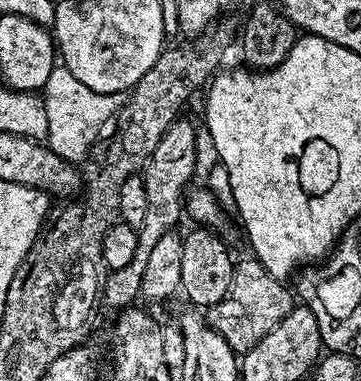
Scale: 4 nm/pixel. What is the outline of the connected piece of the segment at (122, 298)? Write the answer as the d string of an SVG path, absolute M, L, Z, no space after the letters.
M185 117L175 119L174 124L160 137L156 149L146 160L144 170L141 172L144 181L144 190L148 197L148 210L144 221L136 230L138 232L138 244L136 253L124 269L110 271L102 284L101 298L113 309L125 309L139 298L142 289L144 268L148 266L148 257L152 254L152 245L160 241L160 237L171 234L178 223L178 218L184 215L184 196L187 194L186 182L195 178L194 163L197 160L198 131Z

